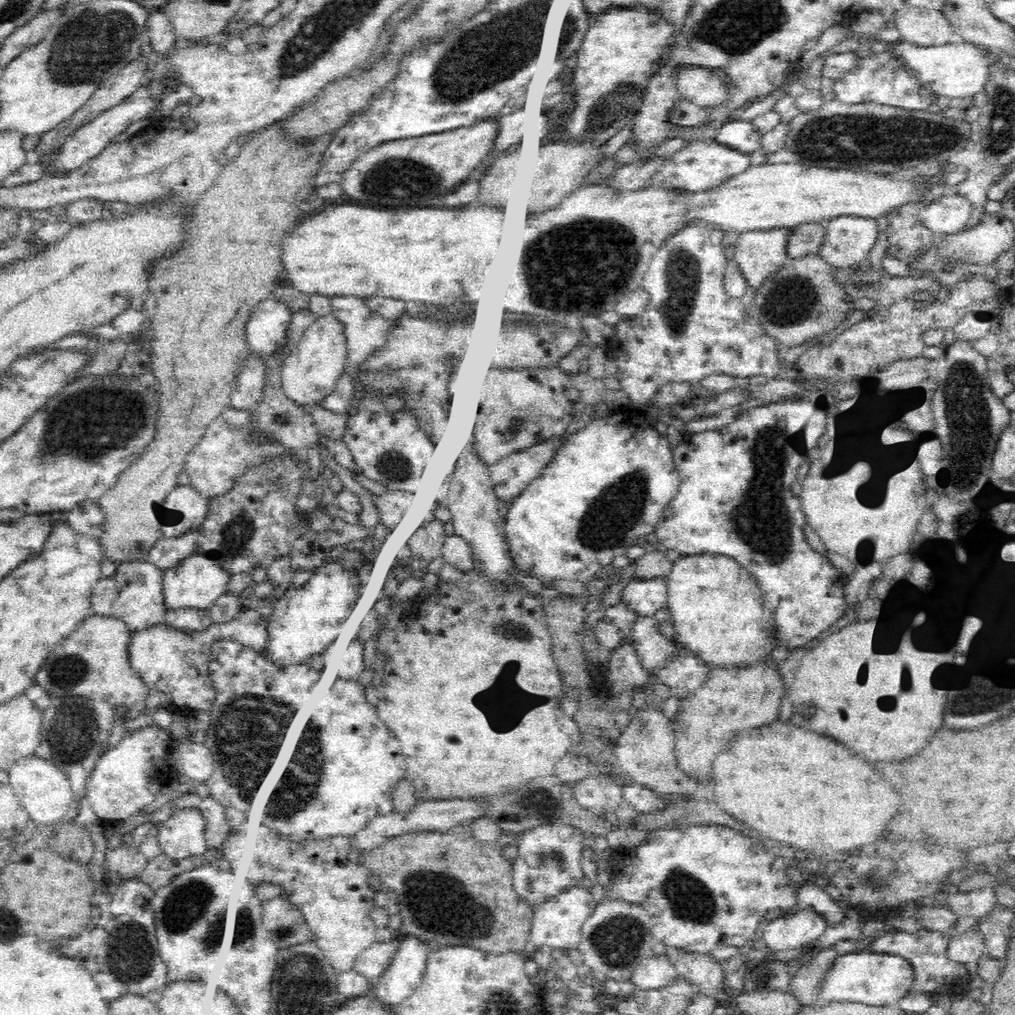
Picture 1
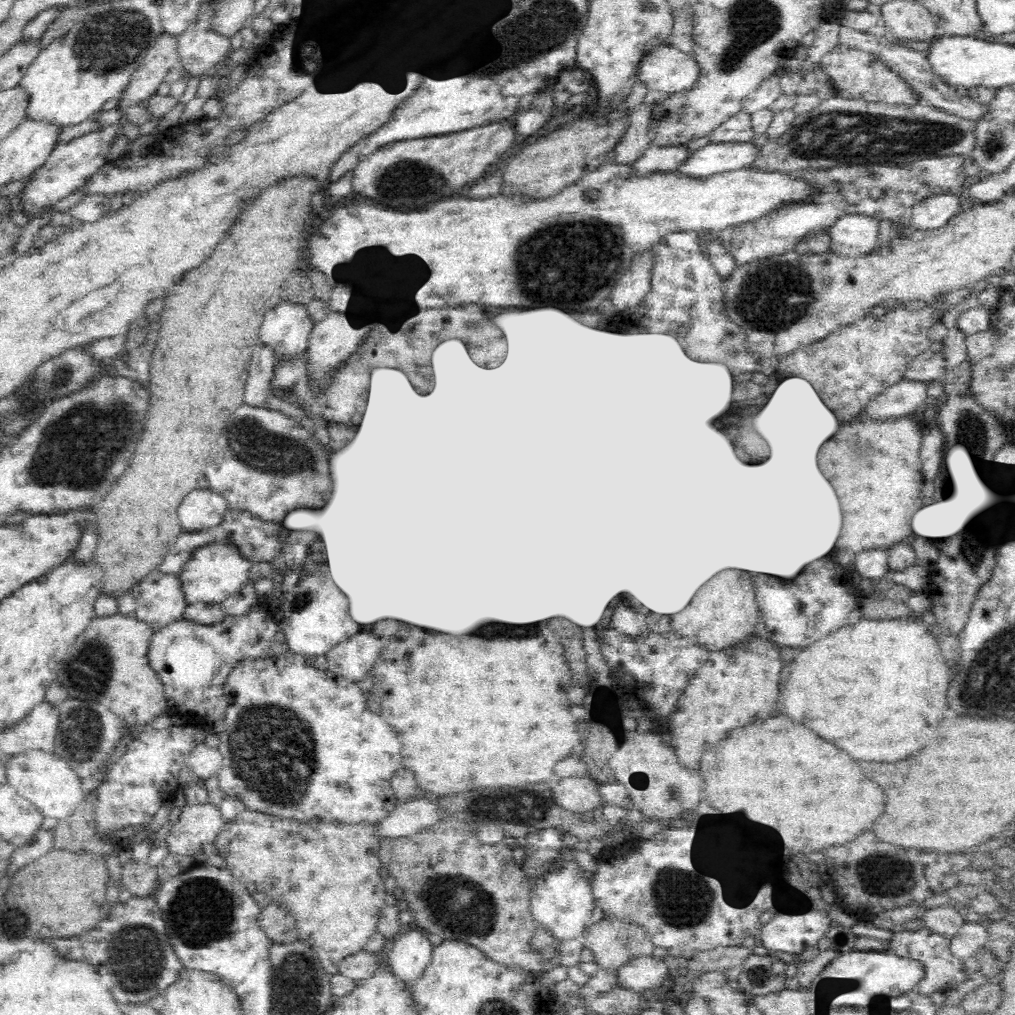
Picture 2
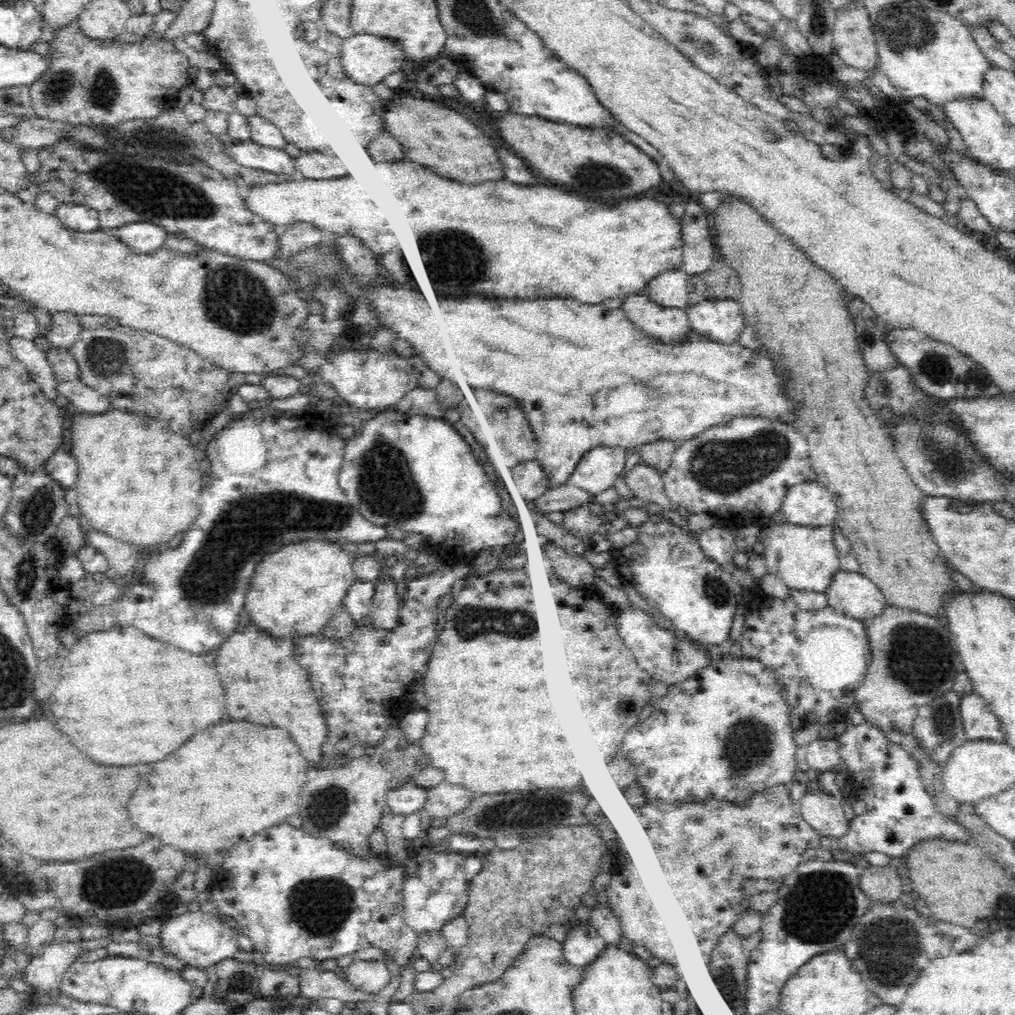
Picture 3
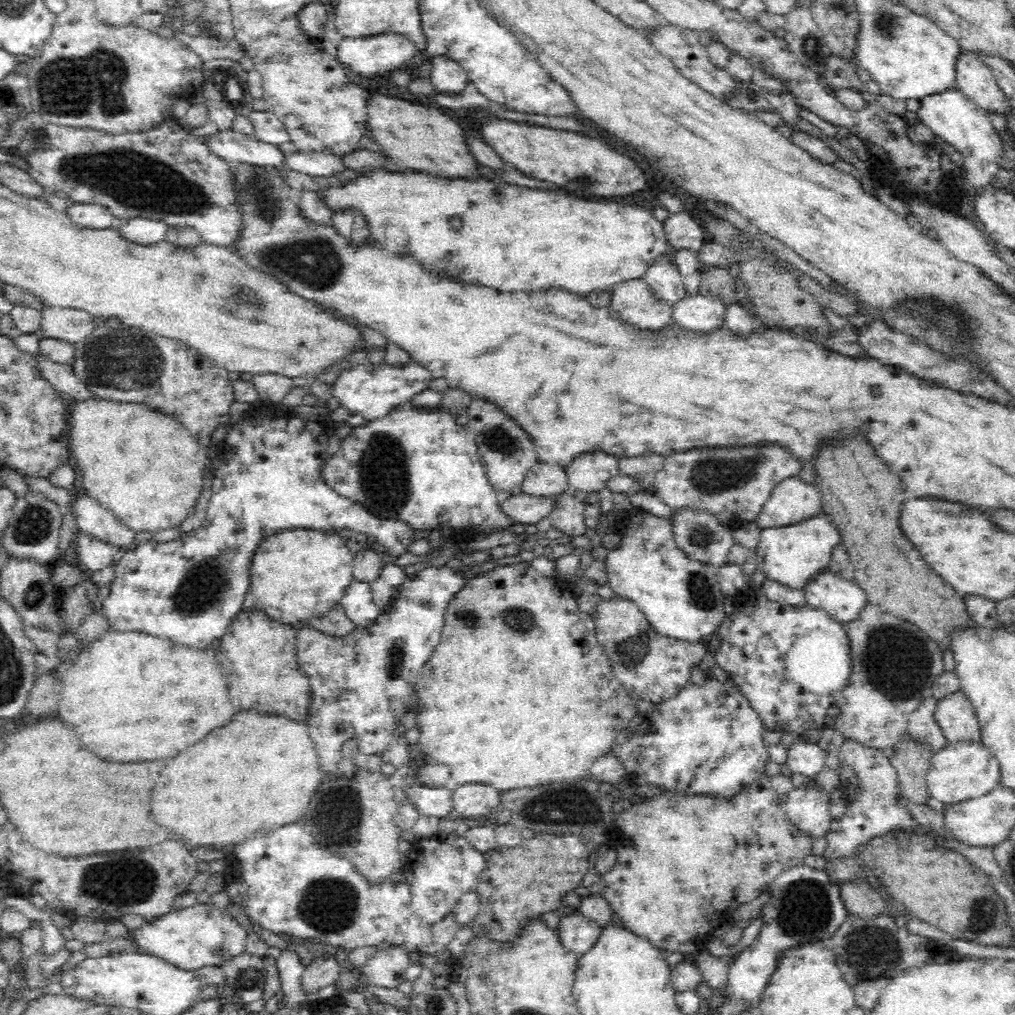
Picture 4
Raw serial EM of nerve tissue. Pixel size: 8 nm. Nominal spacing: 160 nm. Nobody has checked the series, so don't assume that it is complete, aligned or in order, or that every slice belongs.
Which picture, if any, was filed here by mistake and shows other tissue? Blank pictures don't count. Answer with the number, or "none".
none

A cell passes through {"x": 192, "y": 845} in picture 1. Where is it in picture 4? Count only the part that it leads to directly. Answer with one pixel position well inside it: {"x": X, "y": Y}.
{"x": 808, "y": 807}

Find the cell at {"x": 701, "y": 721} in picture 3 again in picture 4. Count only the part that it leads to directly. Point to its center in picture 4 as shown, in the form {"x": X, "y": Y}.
{"x": 707, "y": 740}

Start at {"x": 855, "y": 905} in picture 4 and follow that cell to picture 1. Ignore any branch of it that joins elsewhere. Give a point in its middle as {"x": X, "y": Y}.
{"x": 126, "y": 861}

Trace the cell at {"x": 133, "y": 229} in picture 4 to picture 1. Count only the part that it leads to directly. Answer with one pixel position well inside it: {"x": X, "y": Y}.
{"x": 846, "y": 243}

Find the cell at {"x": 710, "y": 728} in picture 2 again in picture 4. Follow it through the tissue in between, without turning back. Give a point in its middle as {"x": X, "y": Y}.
{"x": 260, "y": 655}

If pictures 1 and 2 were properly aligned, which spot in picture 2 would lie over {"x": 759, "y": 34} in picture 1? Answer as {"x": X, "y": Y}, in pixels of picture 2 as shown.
{"x": 749, "y": 30}

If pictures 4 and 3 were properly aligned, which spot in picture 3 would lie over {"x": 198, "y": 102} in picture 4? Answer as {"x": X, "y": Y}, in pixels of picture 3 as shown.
{"x": 189, "y": 106}

